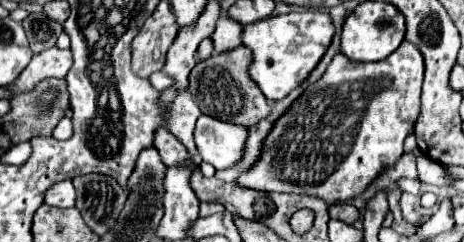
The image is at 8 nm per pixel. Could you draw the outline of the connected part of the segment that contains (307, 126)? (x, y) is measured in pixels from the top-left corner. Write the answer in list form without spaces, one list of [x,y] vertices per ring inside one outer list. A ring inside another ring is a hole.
[[[408,40],[382,62],[352,62],[344,54],[334,56],[326,74],[294,102],[268,134],[260,162],[238,178],[240,186],[268,192],[294,192],[316,196],[322,200],[348,200],[362,194],[374,176],[384,166],[398,162],[404,154],[404,138],[412,132],[414,122],[420,114],[420,88],[424,78],[422,52]]]

